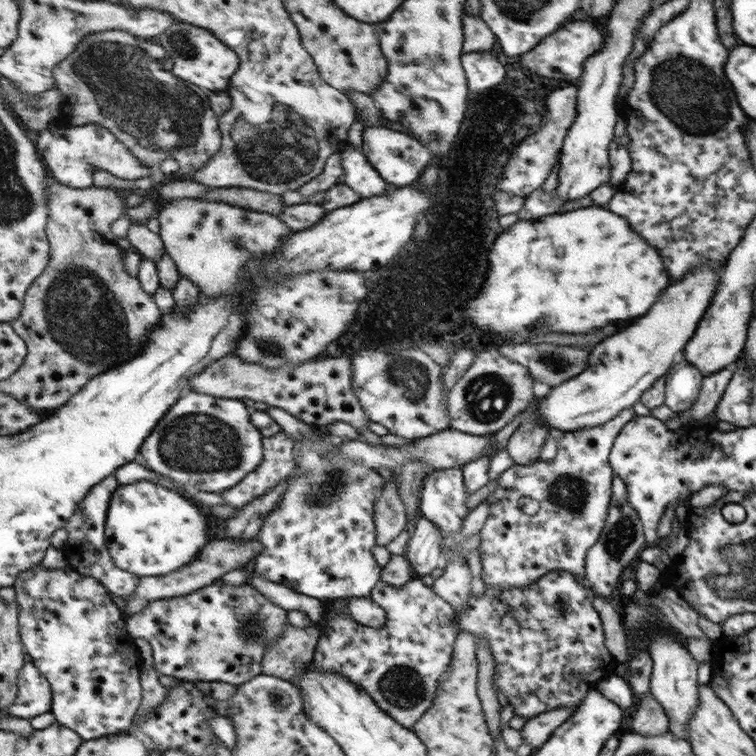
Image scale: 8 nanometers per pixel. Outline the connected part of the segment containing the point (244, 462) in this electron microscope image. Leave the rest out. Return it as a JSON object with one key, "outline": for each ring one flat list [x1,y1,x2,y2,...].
{"outline":[[189,390,168,412,158,428,148,437,141,448,141,459,156,472,166,474,182,484,198,486,204,492,222,493,240,484,249,472,263,462,263,437,248,416,248,410,238,399,215,397]]}

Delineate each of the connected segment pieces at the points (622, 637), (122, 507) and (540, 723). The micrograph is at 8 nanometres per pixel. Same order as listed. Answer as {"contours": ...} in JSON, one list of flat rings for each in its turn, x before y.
{"contours":[[[596,597,594,606,604,621,604,629,607,630,607,647,610,649,611,655,621,663,628,664,632,654,627,648,627,636,624,634,623,623,614,609,613,601,608,603,607,599]],[[142,481,130,484,130,486,122,485,120,490,114,493,107,522,107,541,118,566,139,574,143,578,164,576,179,571,187,564,197,560,203,548,213,541,214,532,212,530,216,530,216,528,212,528,212,526,215,526,214,520,207,508,196,506,194,502,188,500,188,497,184,497,178,492,172,492,166,486]],[[564,706,527,719,521,728,523,742,527,742,533,750,539,749,551,736,560,723,566,722,576,706]]]}

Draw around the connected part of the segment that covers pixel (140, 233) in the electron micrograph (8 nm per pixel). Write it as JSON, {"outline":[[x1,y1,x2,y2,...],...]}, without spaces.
{"outline":[[134,223,129,229,128,239,144,259,154,261,156,264,168,253,161,233,150,230,146,224]]}

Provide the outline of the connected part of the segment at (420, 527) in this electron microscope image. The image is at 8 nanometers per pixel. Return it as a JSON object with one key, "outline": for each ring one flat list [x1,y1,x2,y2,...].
{"outline":[[418,516,410,530,404,556,413,568,414,577,422,577,442,565,443,532,422,516]]}

